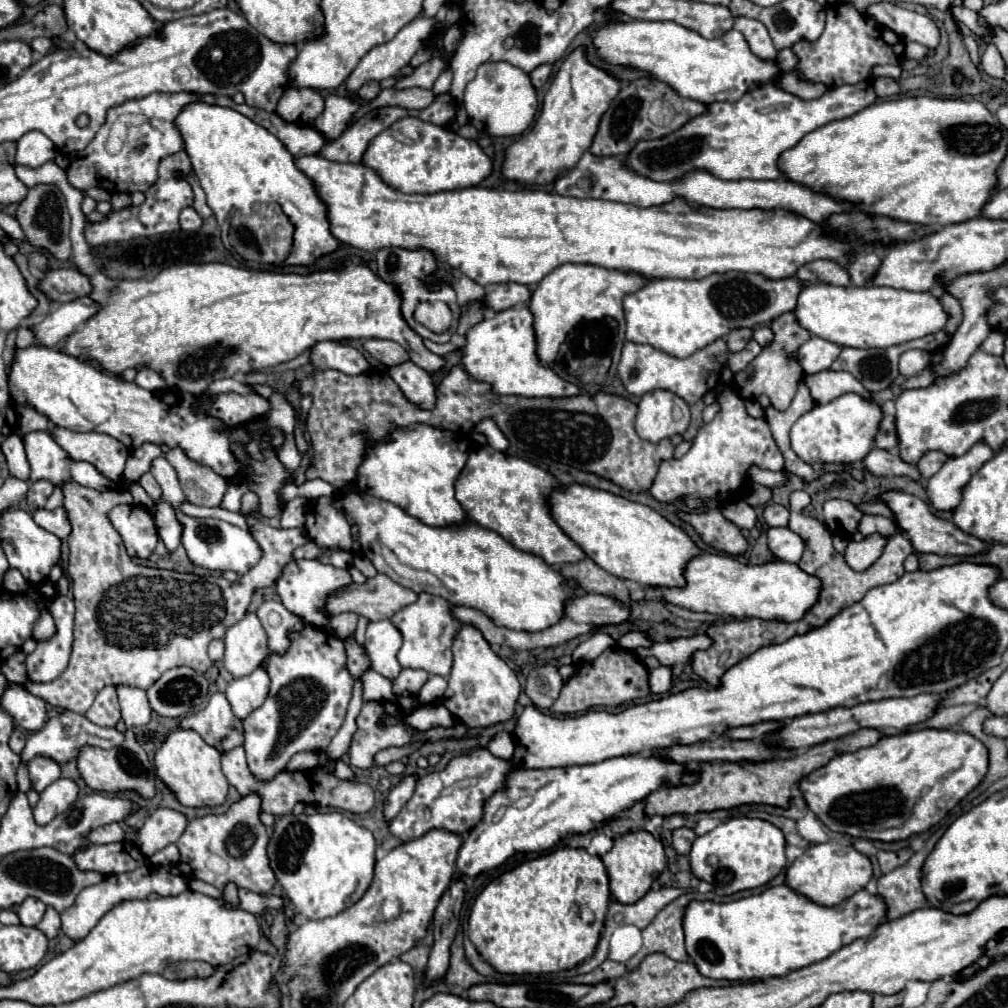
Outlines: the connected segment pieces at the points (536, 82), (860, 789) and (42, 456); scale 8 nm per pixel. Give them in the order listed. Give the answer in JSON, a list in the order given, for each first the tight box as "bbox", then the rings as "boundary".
[{"bbox":[529,64,551,88],"boundary":[[[541,64],[539,68],[535,68],[529,76],[531,76],[531,82],[533,82],[533,86],[535,88],[541,88],[541,84],[545,84],[547,80],[549,80],[549,76],[551,76],[551,64]]]},{"bbox":[799,728,987,842],"boundary":[[[925,728],[917,732],[903,732],[883,736],[875,746],[861,748],[831,758],[823,768],[803,776],[799,788],[805,796],[809,810],[833,832],[843,832],[857,838],[895,842],[921,834],[937,824],[953,806],[961,802],[987,772],[987,748],[965,732],[949,732]]]},{"bbox":[23,432,119,492],"boundary":[[[29,432],[23,436],[23,444],[25,444],[25,452],[27,452],[27,460],[31,464],[31,480],[49,480],[55,486],[63,486],[67,482],[75,482],[79,486],[89,486],[95,488],[99,492],[107,492],[107,490],[119,490],[119,484],[105,478],[93,464],[83,462],[83,460],[73,460],[47,432]]]}]

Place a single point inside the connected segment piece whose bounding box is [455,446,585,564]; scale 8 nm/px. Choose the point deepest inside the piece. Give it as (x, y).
(502, 493)

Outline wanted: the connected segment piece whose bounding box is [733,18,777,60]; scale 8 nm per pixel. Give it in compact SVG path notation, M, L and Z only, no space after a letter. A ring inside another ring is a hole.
M737 18L733 28L745 36L745 40L747 40L747 44L755 56L759 56L761 60L775 60L777 58L777 50L771 42L771 36L759 20Z

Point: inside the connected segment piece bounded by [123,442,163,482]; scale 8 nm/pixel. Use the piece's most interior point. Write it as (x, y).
(139, 462)

